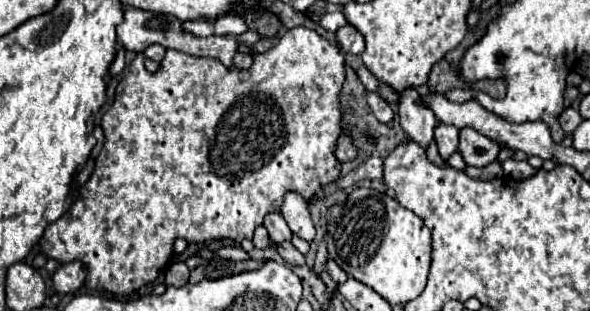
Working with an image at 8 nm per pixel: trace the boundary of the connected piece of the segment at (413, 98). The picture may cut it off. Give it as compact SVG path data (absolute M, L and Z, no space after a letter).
M406 88L400 92L398 122L402 130L422 148L430 144L434 136L434 128L438 124L434 112L428 106L422 106L422 96L418 94L416 88Z

